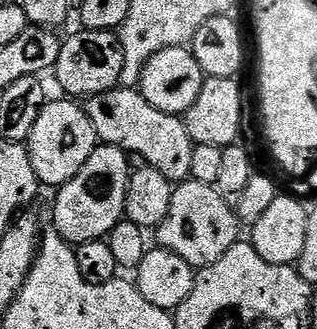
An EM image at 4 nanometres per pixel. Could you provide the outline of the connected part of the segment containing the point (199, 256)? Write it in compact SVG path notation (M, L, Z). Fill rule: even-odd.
M190 179L180 182L174 188L171 211L167 211L167 219L163 219L163 223L157 226L155 236L161 240L158 241L160 248L179 255L179 259L187 259L187 263L191 263L194 270L198 270L206 269L211 263L223 259L223 255L227 255L227 251L231 251L231 247L242 236L241 232L243 229L237 220L234 206L225 202L220 191L207 183L199 183Z

